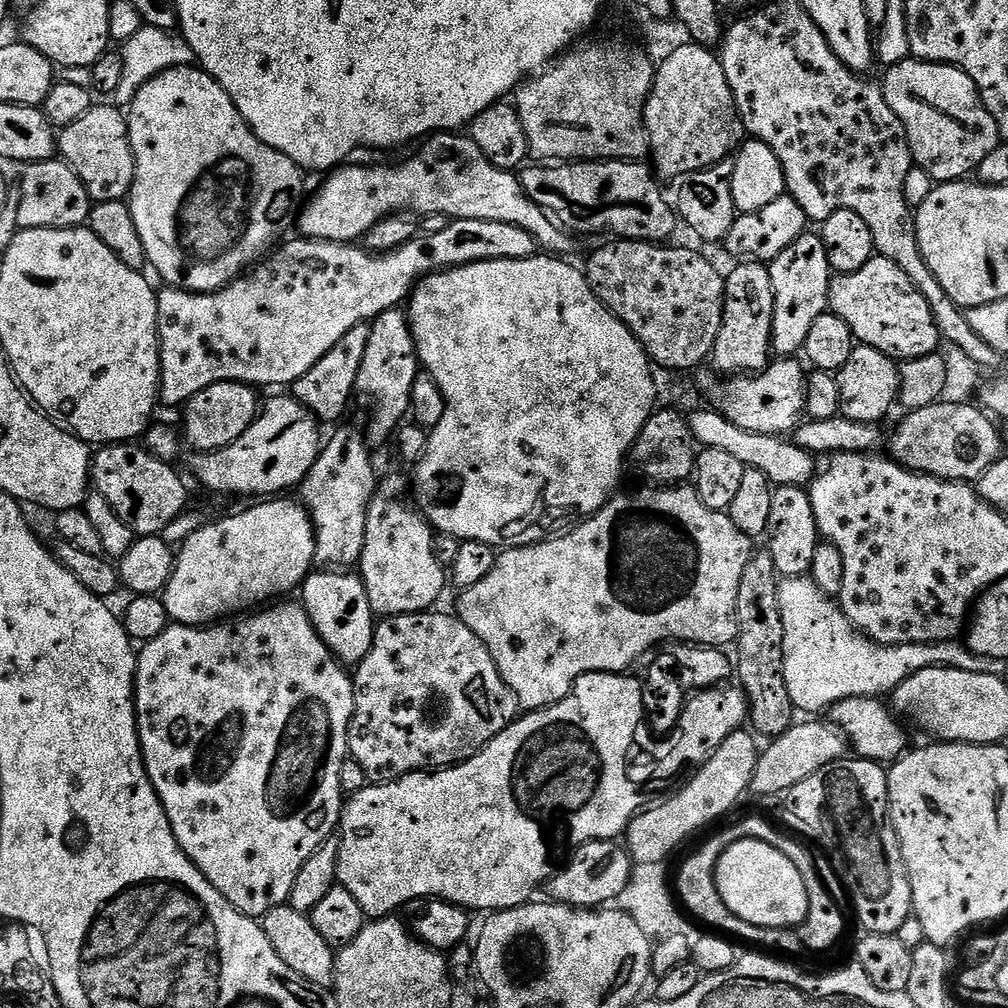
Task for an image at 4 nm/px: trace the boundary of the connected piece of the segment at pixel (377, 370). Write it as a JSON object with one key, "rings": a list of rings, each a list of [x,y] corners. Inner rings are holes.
{"rings":[[[400,308],[386,310],[370,324],[370,342],[366,342],[366,354],[358,370],[356,392],[364,395],[372,403],[372,417],[366,427],[369,445],[384,444],[393,439],[394,433],[405,423],[412,403],[410,390],[414,388],[414,378],[422,370],[420,358],[416,354],[416,343],[407,315]]]}

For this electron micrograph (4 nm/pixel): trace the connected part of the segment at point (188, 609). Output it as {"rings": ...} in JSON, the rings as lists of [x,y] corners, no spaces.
{"rings":[[[268,498],[263,502],[256,502],[253,508],[248,508],[245,512],[240,512],[237,516],[228,516],[225,520],[216,520],[213,524],[205,523],[196,533],[187,541],[179,545],[175,553],[176,565],[172,568],[172,577],[168,580],[168,587],[162,593],[162,599],[169,617],[177,624],[191,624],[193,626],[211,626],[225,618],[235,617],[237,614],[247,613],[257,606],[267,605],[277,598],[284,598],[287,592],[292,592],[301,587],[304,579],[313,571],[314,561],[316,559],[316,529],[312,526],[312,518],[304,508],[303,504],[295,499],[284,500],[288,498]]]}

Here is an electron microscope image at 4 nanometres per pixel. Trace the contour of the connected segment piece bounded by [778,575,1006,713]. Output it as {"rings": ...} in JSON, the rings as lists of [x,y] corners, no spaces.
{"rings":[[[811,575],[781,579],[779,586],[778,606],[782,610],[786,690],[790,690],[790,702],[801,713],[820,712],[823,708],[835,709],[846,698],[887,697],[899,684],[906,682],[906,678],[918,674],[918,670],[927,668],[957,668],[974,674],[990,674],[991,676],[1000,676],[1003,668],[1006,668],[1005,661],[974,654],[964,642],[947,644],[879,644],[874,642],[867,634],[855,628],[833,597],[822,594],[822,590],[818,590]]]}

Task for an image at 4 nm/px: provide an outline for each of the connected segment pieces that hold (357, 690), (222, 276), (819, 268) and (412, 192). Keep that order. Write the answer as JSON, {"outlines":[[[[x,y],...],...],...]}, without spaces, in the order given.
{"outlines":[[[[429,610],[427,612],[415,612],[414,614],[402,614],[401,616],[383,617],[376,625],[372,645],[366,654],[366,658],[362,658],[362,662],[355,665],[352,682],[354,686],[354,714],[348,727],[348,756],[356,760],[358,766],[362,766],[362,770],[368,775],[369,781],[387,782],[411,772],[422,772],[428,769],[439,770],[453,764],[461,764],[463,760],[477,756],[498,733],[509,728],[512,721],[517,719],[516,696],[502,682],[502,678],[494,666],[494,658],[490,658],[486,646],[474,634],[474,630],[470,630],[470,626],[462,623],[459,616],[455,614],[447,616],[446,613],[440,611]]],[[[189,66],[171,68],[150,78],[150,82],[146,82],[146,86],[142,86],[142,90],[138,90],[136,97],[128,105],[126,115],[130,146],[136,159],[136,173],[130,193],[134,226],[138,226],[138,238],[142,238],[142,246],[146,250],[150,268],[153,268],[164,279],[165,285],[184,288],[188,292],[216,292],[231,284],[233,280],[239,280],[253,265],[273,251],[274,245],[281,239],[279,236],[283,234],[288,219],[291,216],[293,219],[292,199],[295,198],[296,192],[300,192],[304,188],[304,180],[300,177],[303,176],[302,170],[290,158],[286,158],[286,154],[266,146],[266,142],[262,142],[254,135],[252,127],[245,122],[240,111],[234,106],[230,94],[226,94],[226,90],[222,90],[220,83],[209,72],[205,72],[199,66]]],[[[805,234],[798,237],[778,258],[774,258],[768,264],[770,282],[774,290],[774,326],[772,327],[772,352],[781,357],[788,358],[799,353],[806,342],[806,334],[810,334],[810,326],[818,322],[823,312],[829,311],[828,288],[832,285],[833,271],[830,262],[826,258],[826,246],[821,242],[819,235]]],[[[437,132],[420,146],[397,168],[388,164],[372,164],[367,168],[364,164],[349,163],[335,169],[327,177],[329,180],[309,198],[308,205],[301,212],[299,209],[299,235],[310,240],[351,244],[363,238],[385,216],[409,211],[447,216],[452,220],[506,222],[526,230],[549,253],[568,254],[564,252],[571,250],[573,237],[526,194],[519,175],[491,164],[471,135]]]]}

